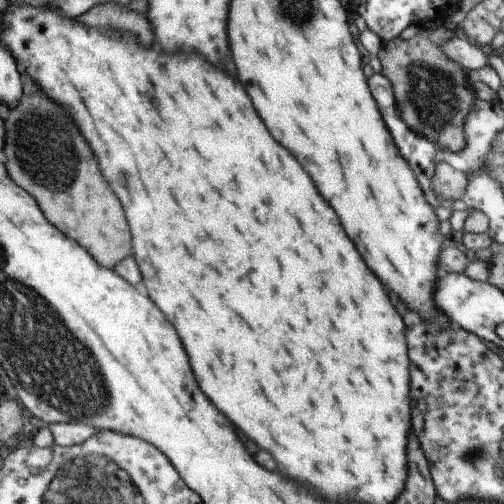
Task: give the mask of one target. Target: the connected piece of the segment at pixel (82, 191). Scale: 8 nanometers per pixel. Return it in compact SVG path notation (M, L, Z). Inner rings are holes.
M41 94L25 96L19 110L11 110L9 116L5 120L9 134L4 154L9 156L7 168L13 180L37 198L45 216L57 228L83 244L99 264L115 268L131 254L131 228L119 198L103 178L97 158L79 128L63 108Z

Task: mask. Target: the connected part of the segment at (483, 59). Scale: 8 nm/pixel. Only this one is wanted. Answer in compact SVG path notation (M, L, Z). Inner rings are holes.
M460 34L441 41L440 51L467 70L478 70L481 66L488 65L487 56Z

